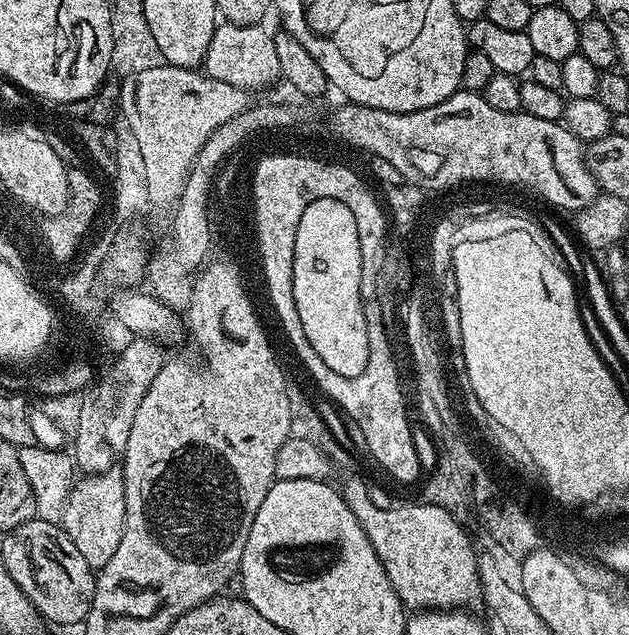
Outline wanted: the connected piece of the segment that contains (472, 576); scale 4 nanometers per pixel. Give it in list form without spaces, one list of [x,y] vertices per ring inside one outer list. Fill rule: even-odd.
[[[356,483],[344,497],[344,502],[354,511],[354,519],[362,523],[386,575],[390,579],[390,587],[398,595],[398,599],[408,611],[460,611],[481,600],[480,566],[478,553],[472,550],[472,541],[464,534],[464,529],[455,520],[453,514],[442,507],[421,505],[419,503],[403,503],[397,509],[383,510],[376,507],[369,497],[369,490]]]

